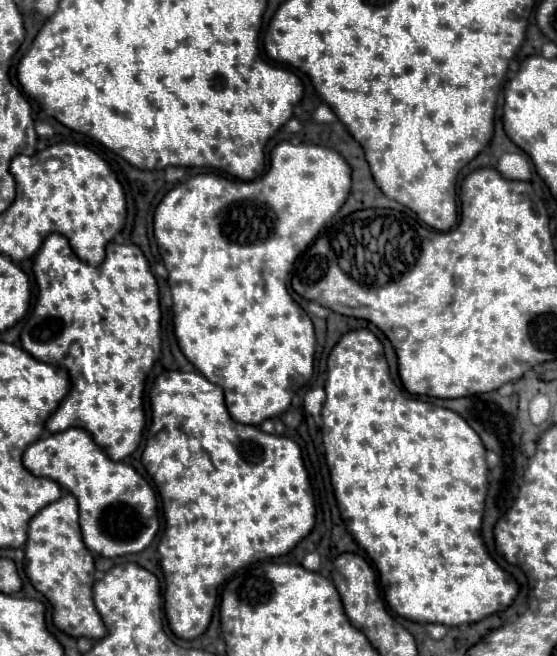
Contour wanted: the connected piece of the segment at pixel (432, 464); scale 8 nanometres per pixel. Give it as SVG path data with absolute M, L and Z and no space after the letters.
M356 329L356 331L344 333L340 337L340 341L334 345L334 349L328 355L328 377L326 377L324 389L326 389L326 401L322 407L322 421L324 421L322 443L326 447L326 465L330 469L334 497L338 501L338 509L340 509L340 515L346 523L348 533L366 551L366 555L374 561L374 565L378 569L380 583L382 585L388 583L388 591L384 591L384 599L386 599L388 607L394 613L398 613L400 617L406 617L410 621L442 623L448 627L462 625L462 623L476 623L488 615L504 611L514 601L514 597L518 593L518 583L514 579L510 579L506 575L506 571L502 571L498 567L496 561L490 559L490 555L482 543L480 527L482 527L484 499L486 499L486 491L488 491L488 467L486 467L486 459L484 459L486 449L484 449L480 437L476 435L476 431L458 413L444 409L444 407L436 407L436 405L420 400L417 396L412 396L396 387L394 381L390 379L390 373L388 373L388 363L384 359L382 343L376 339L374 333L370 333L366 329Z

